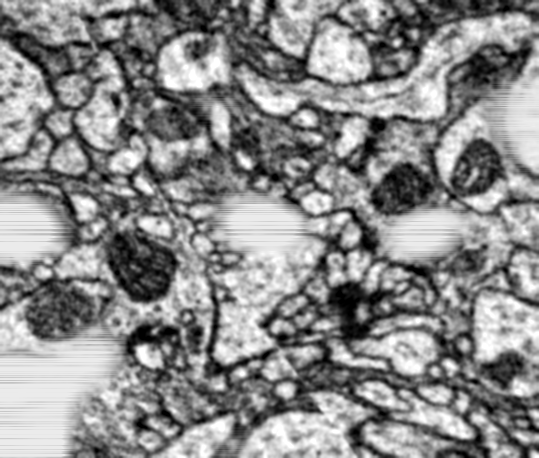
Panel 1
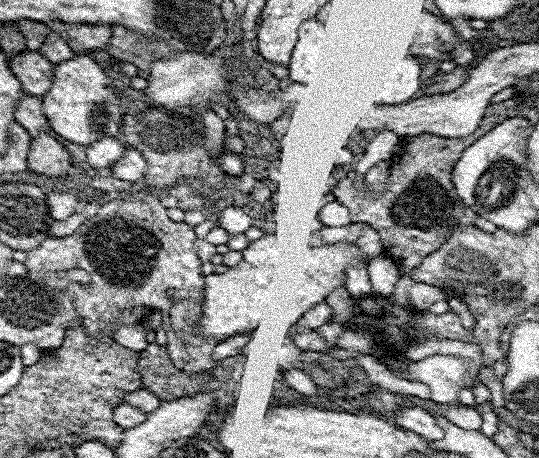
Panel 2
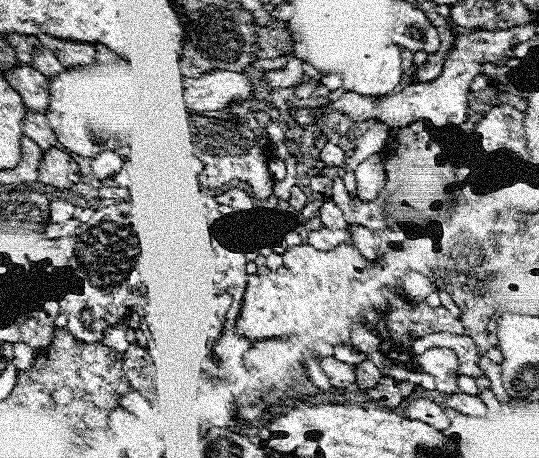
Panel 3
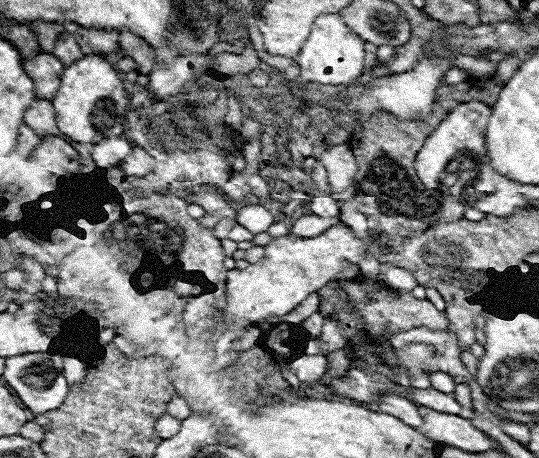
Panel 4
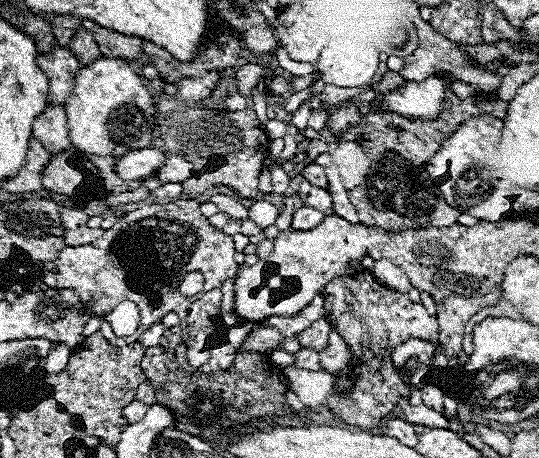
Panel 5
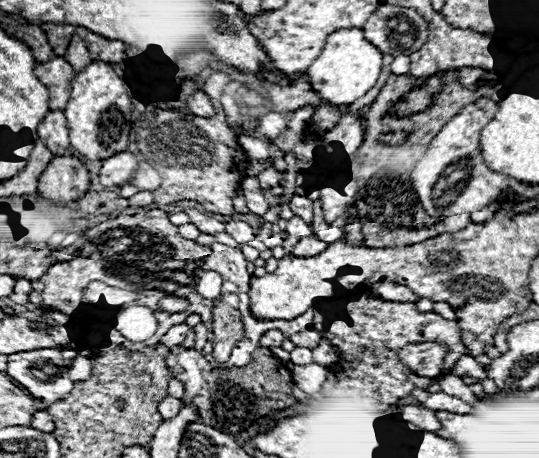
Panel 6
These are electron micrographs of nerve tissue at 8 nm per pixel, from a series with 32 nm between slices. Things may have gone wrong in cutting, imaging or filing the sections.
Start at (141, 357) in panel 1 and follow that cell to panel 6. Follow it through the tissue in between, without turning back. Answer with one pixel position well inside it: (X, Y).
(174, 337)

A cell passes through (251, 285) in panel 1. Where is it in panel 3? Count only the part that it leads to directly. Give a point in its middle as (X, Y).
(310, 281)

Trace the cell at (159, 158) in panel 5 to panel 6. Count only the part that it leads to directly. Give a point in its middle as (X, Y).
(117, 172)

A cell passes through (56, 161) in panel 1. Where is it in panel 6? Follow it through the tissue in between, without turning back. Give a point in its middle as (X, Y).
(64, 180)

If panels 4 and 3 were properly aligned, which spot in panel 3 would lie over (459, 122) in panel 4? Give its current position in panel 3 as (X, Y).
(495, 126)

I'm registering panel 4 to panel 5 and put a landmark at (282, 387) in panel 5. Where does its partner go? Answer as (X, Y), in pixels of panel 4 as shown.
(283, 372)

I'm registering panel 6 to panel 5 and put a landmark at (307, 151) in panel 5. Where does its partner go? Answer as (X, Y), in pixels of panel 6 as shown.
(292, 180)

